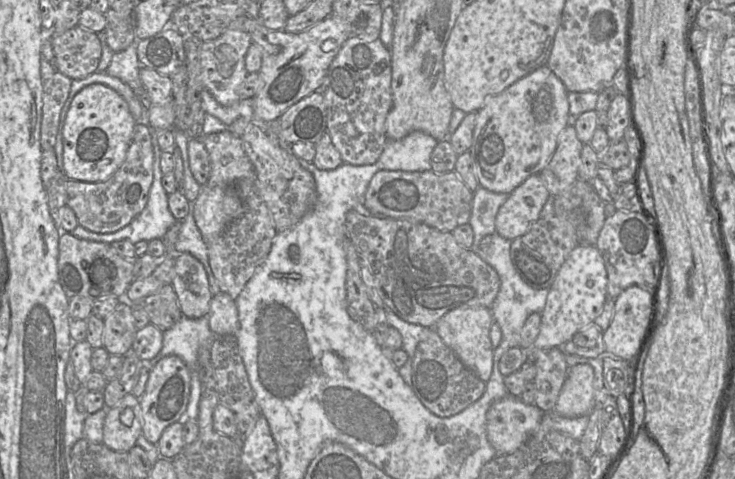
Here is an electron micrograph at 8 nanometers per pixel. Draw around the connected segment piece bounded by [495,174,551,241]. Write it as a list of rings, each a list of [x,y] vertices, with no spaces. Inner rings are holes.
[[[531,175],[500,207],[496,232],[511,241],[523,236],[540,218],[540,212],[550,196],[541,176]]]

